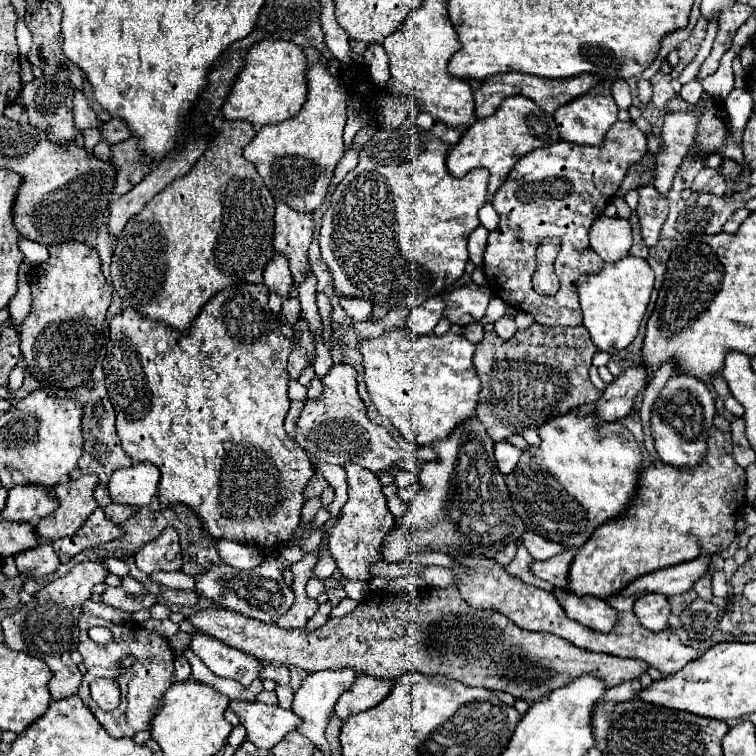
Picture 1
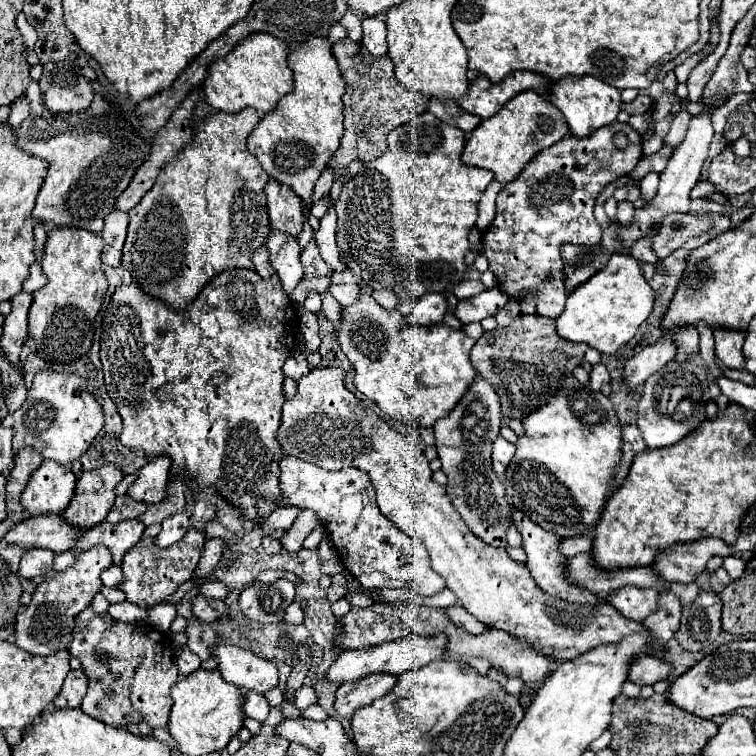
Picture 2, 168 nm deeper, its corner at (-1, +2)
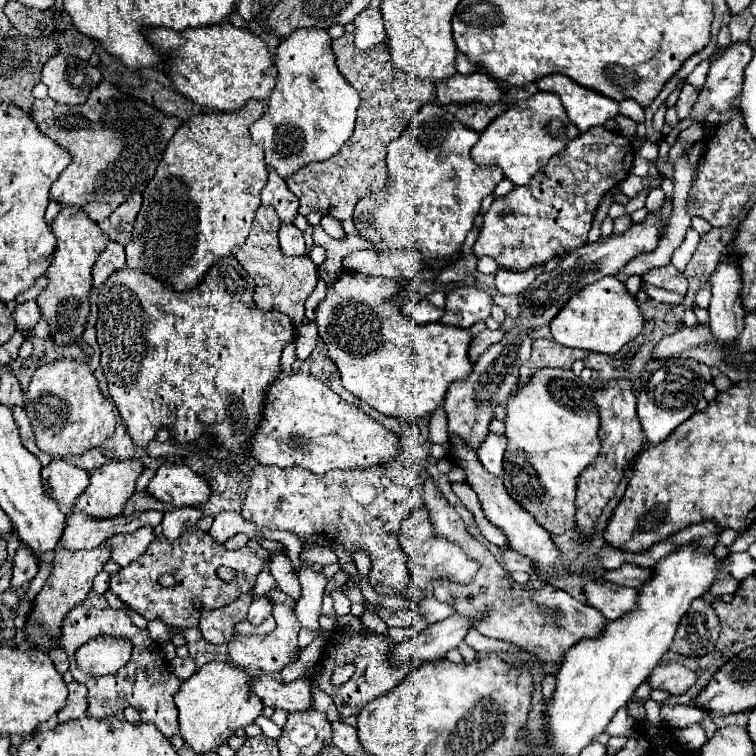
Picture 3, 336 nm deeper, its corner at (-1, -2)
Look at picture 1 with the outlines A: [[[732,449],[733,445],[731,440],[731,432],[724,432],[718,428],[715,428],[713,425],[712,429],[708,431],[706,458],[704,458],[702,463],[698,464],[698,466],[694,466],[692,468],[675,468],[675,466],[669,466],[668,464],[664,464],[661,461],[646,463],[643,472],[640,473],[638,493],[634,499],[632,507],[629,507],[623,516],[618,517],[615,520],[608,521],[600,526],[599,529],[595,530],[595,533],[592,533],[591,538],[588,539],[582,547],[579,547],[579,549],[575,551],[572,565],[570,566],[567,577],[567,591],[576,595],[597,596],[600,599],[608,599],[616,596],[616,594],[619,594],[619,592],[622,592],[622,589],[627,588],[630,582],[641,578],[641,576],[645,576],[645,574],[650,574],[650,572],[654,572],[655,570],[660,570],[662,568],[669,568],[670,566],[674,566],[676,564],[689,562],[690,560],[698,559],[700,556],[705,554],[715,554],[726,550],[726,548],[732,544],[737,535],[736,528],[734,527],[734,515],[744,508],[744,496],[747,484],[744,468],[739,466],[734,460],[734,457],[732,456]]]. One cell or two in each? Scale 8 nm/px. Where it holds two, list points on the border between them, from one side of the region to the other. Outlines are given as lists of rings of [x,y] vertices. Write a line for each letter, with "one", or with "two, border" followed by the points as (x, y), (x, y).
A: one

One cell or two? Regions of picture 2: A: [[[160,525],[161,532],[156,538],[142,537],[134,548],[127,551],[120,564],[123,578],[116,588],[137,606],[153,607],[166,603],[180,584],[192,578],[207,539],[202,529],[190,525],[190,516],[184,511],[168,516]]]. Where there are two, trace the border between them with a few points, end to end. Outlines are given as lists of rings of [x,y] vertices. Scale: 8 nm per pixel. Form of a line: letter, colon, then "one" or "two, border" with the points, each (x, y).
A: two, border (190, 525), (179, 539), (166, 547), (157, 546), (155, 544), (156, 538)

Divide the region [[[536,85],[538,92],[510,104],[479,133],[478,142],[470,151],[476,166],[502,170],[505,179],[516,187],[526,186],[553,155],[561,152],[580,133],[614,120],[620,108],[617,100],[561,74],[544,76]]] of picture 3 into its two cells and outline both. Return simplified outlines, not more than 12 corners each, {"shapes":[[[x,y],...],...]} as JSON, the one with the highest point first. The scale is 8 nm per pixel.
{"shapes":[[[553,74],[538,91],[557,94],[579,133],[604,126],[620,103]],[[538,91],[479,133],[476,166],[526,186],[579,134]]]}

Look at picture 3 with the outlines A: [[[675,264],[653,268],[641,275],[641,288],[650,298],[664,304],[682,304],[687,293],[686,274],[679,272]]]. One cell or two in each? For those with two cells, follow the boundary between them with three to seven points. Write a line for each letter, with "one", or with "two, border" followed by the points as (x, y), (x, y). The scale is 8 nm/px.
A: two, border (642, 281), (644, 280), (651, 285), (656, 285), (669, 291), (676, 291), (683, 295)

